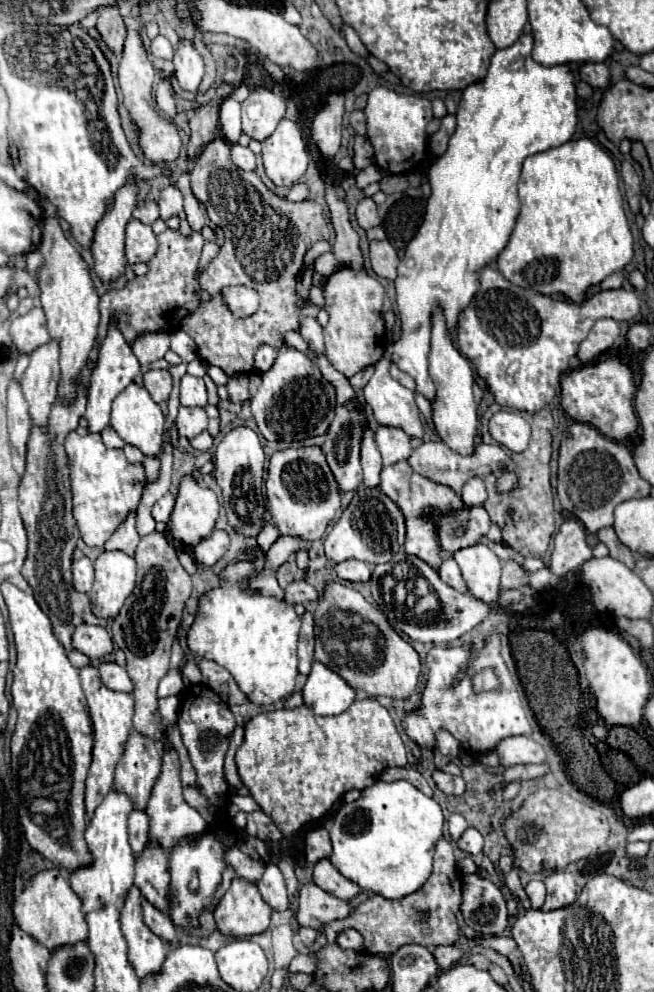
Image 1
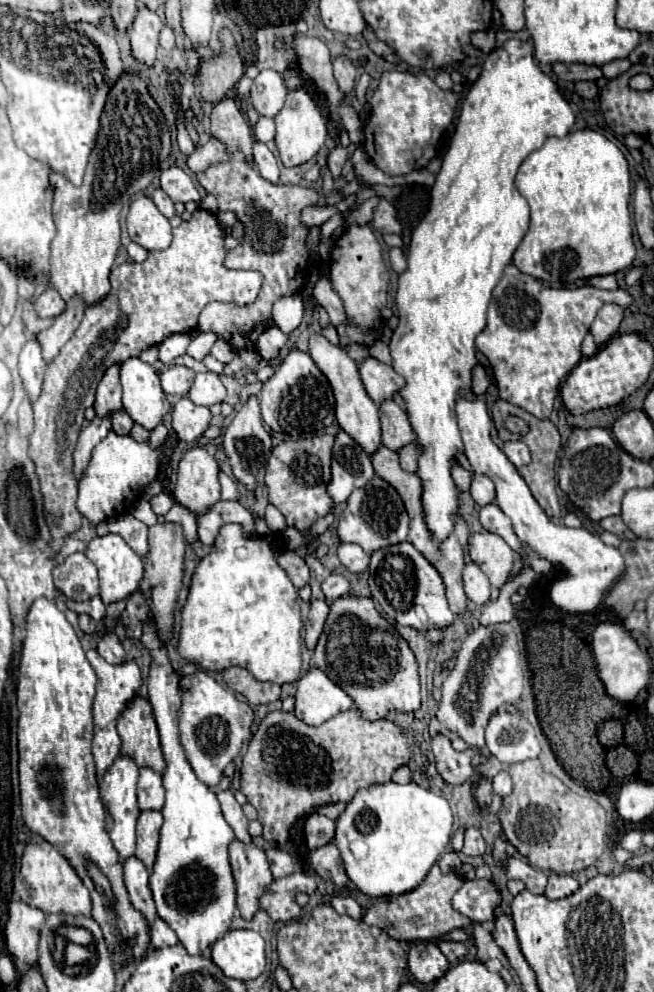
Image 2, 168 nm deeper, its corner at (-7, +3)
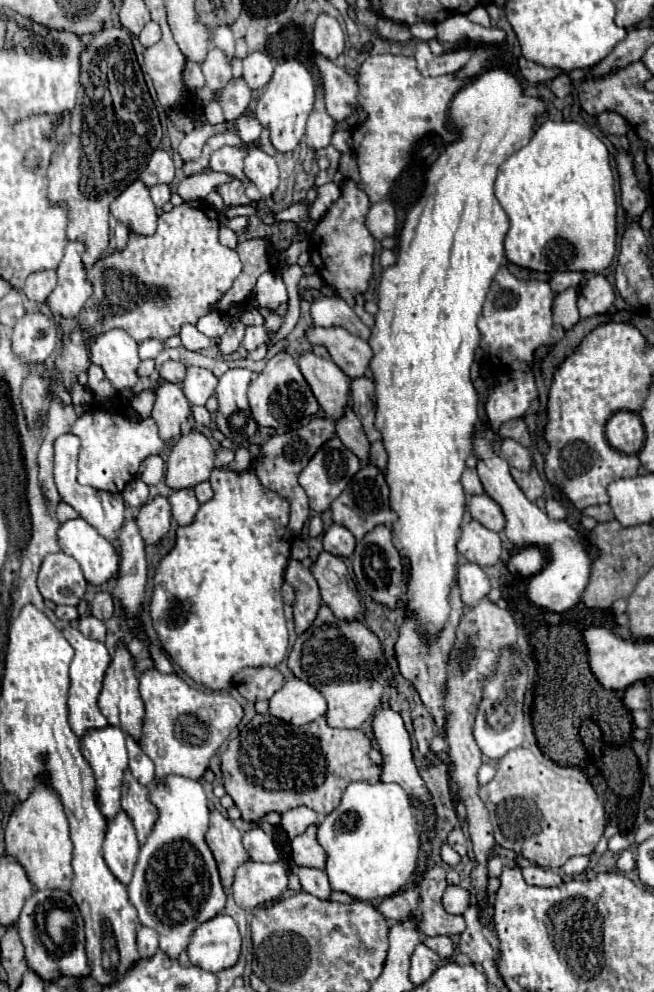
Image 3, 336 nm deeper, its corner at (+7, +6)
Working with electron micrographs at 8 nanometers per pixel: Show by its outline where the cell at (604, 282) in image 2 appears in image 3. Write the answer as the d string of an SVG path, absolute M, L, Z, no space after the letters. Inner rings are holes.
M552 272L548 278L548 284L554 292L562 292L568 286L578 286L582 280L580 272Z

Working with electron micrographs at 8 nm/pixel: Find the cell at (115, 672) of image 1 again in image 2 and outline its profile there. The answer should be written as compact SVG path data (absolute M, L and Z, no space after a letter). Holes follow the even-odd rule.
M104 633L100 637L98 653L112 665L126 663L126 651L124 651L124 647L120 645L120 641L118 641L118 637L114 633Z

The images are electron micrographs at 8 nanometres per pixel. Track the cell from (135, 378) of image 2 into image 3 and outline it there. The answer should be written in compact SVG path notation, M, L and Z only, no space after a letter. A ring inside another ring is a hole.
M114 328L90 340L90 360L98 364L122 398L132 398L132 386L138 380L138 344L128 332Z

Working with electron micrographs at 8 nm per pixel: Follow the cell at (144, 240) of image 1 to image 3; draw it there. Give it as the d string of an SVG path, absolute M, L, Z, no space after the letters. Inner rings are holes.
M142 180L132 182L118 198L114 198L110 212L116 220L124 222L132 232L142 236L150 236L156 230L156 206Z

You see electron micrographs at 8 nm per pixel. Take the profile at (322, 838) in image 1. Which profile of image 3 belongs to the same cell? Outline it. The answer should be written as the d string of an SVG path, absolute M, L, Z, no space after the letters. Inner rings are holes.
M292 808L284 814L280 814L280 824L284 822L284 830L290 838L294 836L300 836L310 824L318 824L318 818L316 818L316 812L312 812L310 808Z

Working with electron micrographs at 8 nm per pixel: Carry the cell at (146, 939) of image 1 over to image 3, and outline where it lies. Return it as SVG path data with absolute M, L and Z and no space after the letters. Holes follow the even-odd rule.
M120 810L112 820L106 824L106 838L104 838L104 860L112 874L128 884L132 878L132 870L138 858L140 844L136 840L136 830L130 816Z

